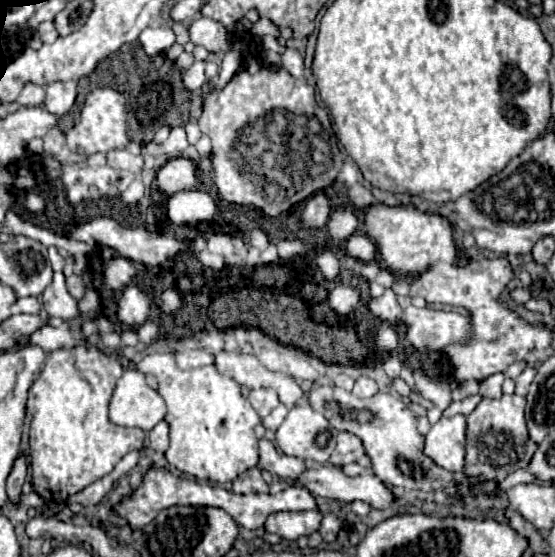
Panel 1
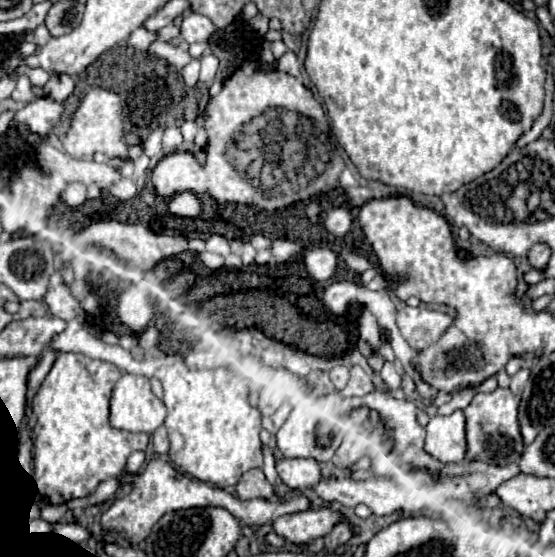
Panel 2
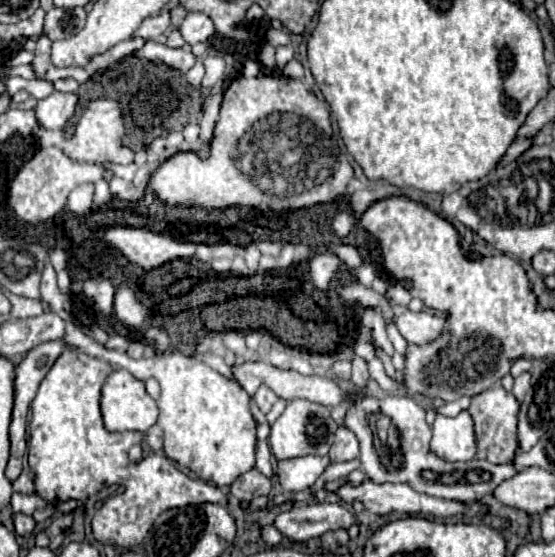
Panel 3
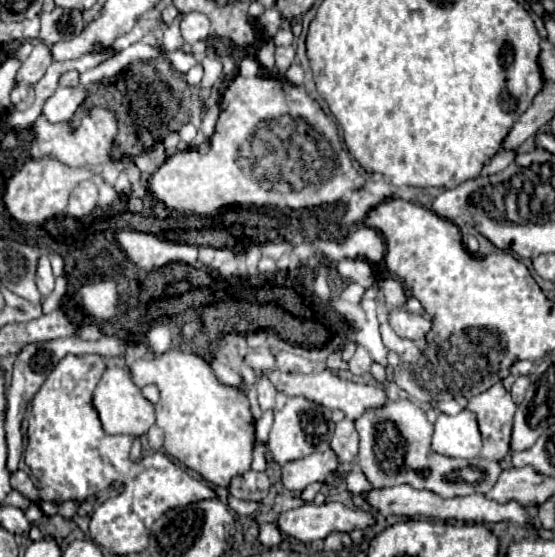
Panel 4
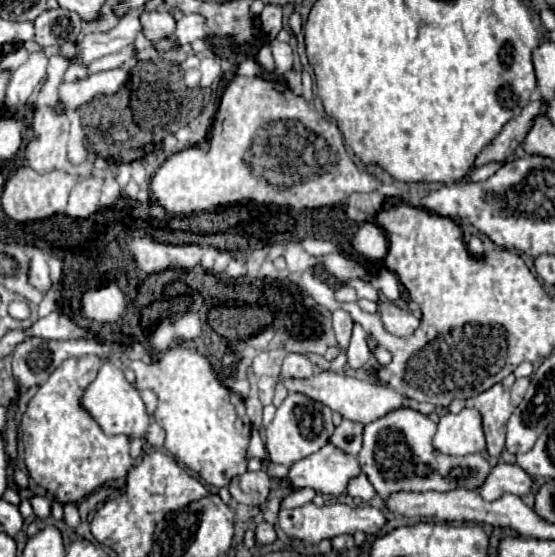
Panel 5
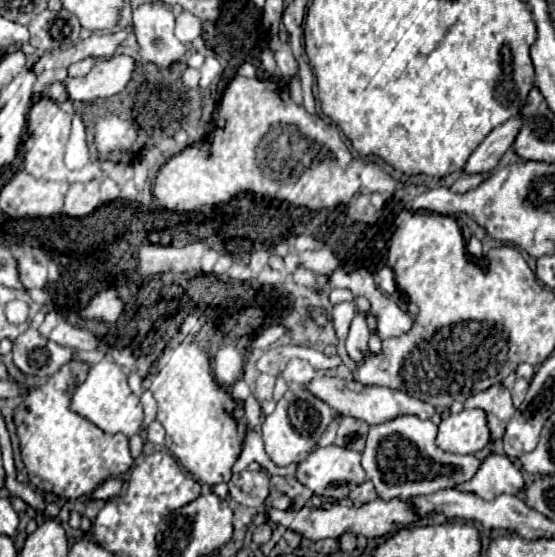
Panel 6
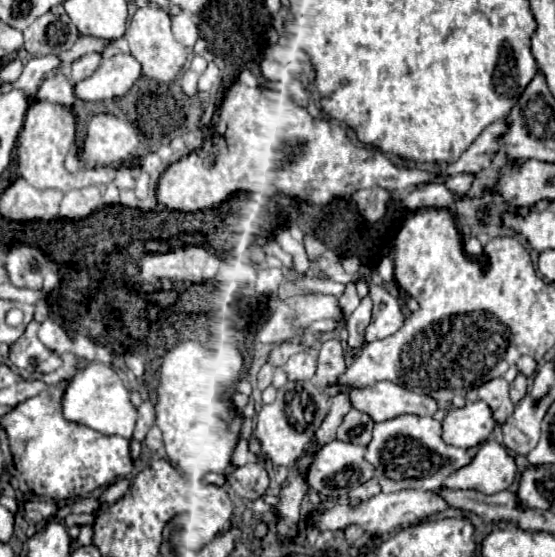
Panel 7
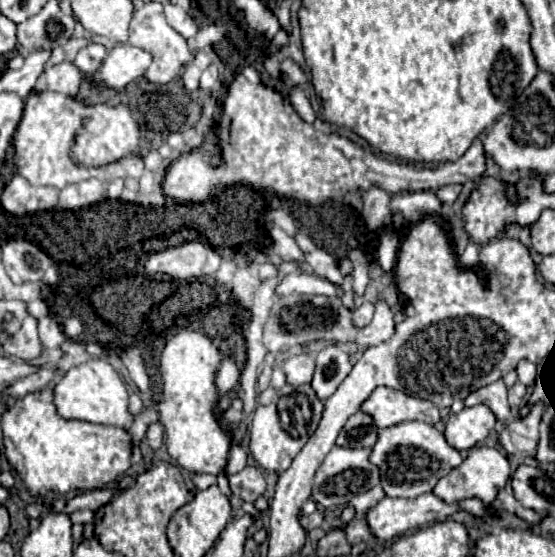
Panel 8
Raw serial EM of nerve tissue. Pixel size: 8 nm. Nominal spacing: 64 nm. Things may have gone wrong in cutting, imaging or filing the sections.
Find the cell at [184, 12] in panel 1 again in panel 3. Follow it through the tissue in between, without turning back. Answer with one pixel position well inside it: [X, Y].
[154, 26]

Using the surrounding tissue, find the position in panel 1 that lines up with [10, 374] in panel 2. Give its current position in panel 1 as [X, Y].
[6, 372]

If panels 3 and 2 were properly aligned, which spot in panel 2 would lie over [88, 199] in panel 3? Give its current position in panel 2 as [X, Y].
[84, 197]

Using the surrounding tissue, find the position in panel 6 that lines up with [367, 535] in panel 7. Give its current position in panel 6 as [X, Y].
[366, 540]

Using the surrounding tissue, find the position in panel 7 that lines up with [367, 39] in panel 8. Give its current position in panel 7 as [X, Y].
[368, 34]

